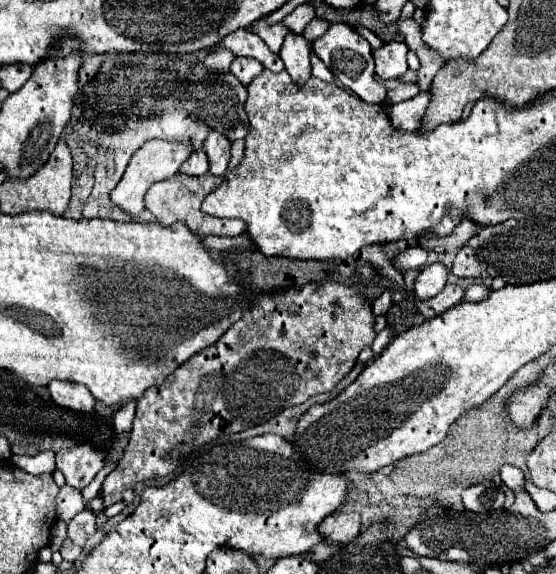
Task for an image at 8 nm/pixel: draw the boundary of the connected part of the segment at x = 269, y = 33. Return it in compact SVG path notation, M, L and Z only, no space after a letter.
M265 18L263 20L257 20L253 26L251 26L253 34L257 34L273 54L279 54L279 48L285 40L285 36L291 32L287 26L283 26L283 22L277 22L277 24L269 24Z

